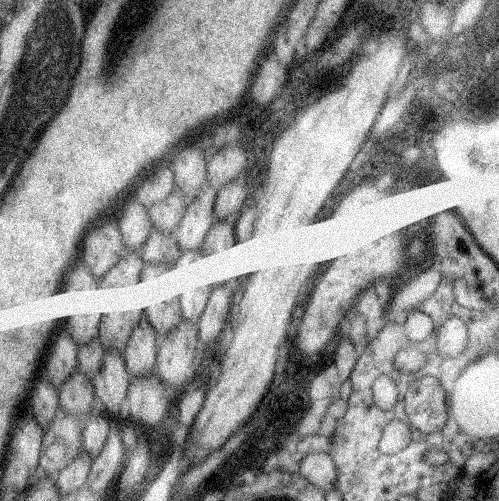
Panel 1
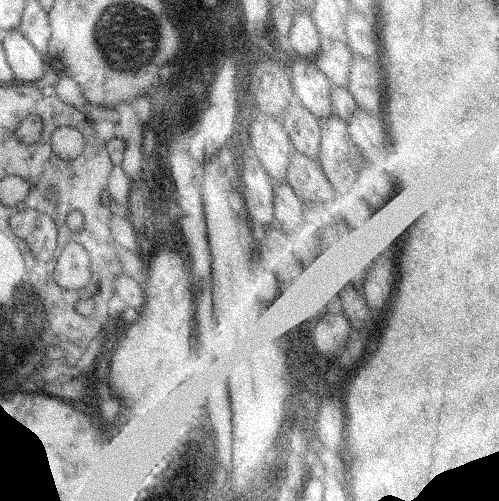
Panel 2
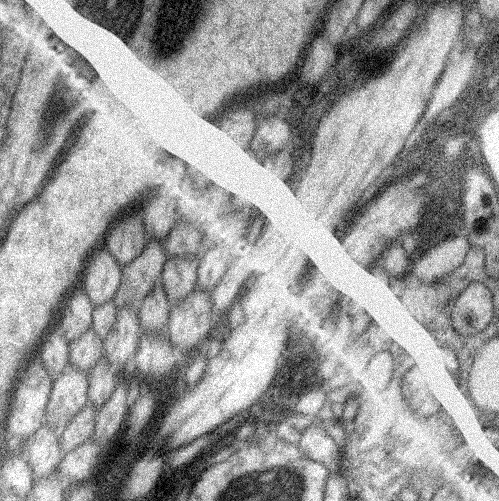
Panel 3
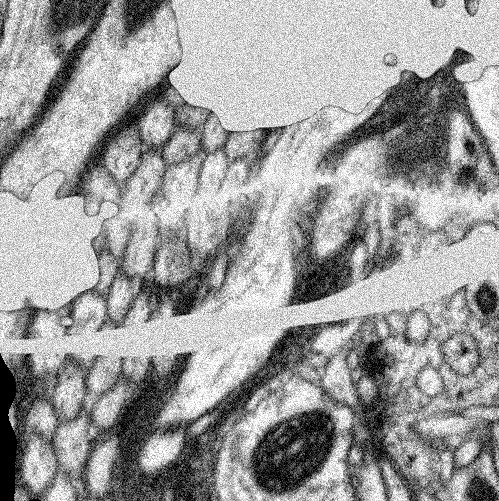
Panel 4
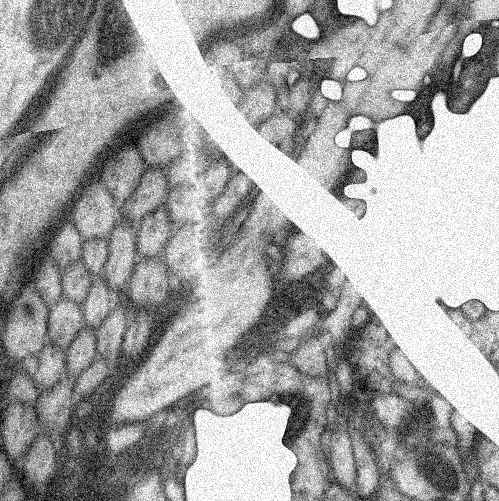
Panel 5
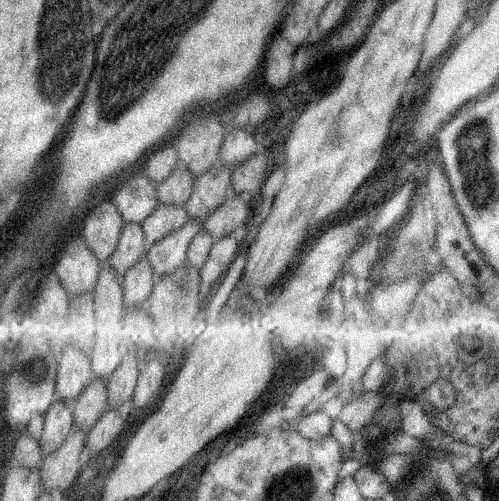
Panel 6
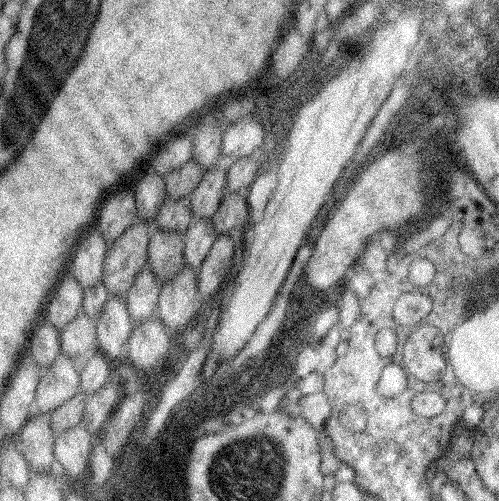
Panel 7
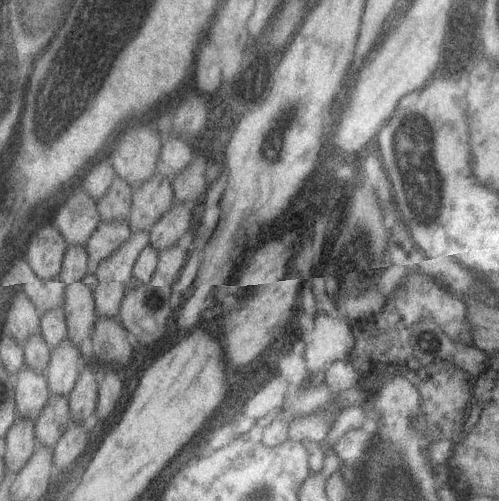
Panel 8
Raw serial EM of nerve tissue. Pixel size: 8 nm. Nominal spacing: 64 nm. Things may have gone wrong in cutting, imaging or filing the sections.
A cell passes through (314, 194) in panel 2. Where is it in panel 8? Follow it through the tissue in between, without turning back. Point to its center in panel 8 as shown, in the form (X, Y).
(114, 273)

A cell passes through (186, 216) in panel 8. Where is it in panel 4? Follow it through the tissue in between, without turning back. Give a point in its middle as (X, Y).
(248, 137)

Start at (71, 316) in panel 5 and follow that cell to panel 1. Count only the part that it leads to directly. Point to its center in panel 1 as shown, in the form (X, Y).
(63, 444)

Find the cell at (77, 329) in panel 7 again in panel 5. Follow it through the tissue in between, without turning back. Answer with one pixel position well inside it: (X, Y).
(76, 281)

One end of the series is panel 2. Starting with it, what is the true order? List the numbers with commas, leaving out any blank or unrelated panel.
2, 7, 1, 3, 4, 5, 6, 8

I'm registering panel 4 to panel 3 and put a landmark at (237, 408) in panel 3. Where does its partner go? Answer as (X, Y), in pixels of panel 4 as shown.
(262, 353)

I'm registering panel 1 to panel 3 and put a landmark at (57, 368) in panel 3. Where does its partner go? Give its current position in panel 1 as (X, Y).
(45, 405)

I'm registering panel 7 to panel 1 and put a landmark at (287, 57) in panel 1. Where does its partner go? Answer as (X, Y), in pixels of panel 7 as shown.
(307, 22)

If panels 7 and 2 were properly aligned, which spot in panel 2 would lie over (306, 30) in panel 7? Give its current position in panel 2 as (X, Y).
(331, 458)

